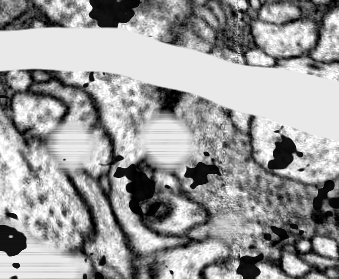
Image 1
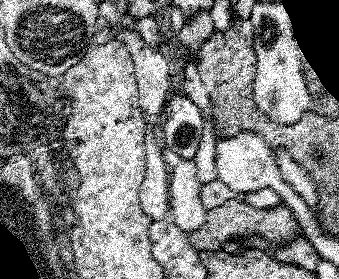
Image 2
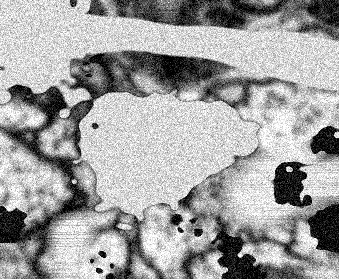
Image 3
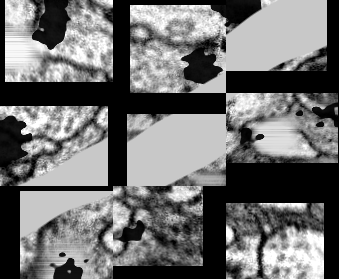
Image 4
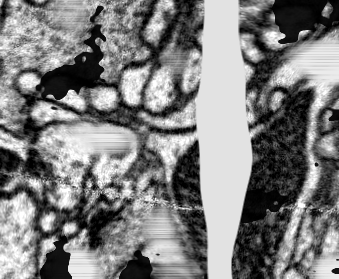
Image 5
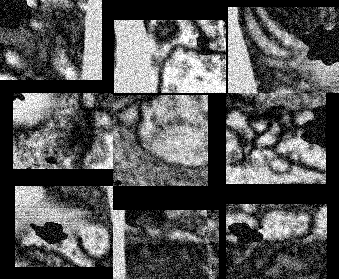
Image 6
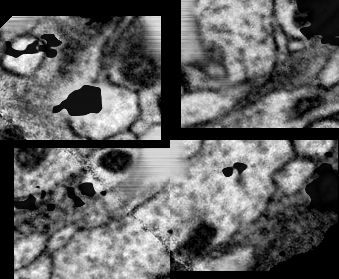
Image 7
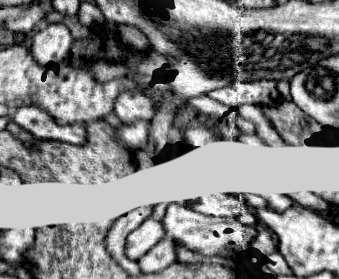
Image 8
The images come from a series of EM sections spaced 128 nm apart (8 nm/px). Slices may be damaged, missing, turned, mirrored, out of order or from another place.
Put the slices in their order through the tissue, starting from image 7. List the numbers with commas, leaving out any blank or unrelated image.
7, 2, 4, 8, 5, 6, 3, 1

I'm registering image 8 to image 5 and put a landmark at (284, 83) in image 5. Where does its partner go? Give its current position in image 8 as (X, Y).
(94, 21)

